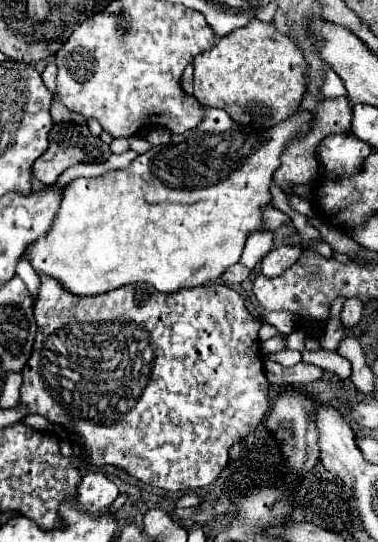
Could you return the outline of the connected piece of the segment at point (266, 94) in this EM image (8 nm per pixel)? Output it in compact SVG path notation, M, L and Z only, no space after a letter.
M259 20L219 38L209 52L195 58L193 68L193 96L203 106L221 108L233 120L257 128L275 126L289 118L307 90L307 64L299 46L277 32L273 24Z

